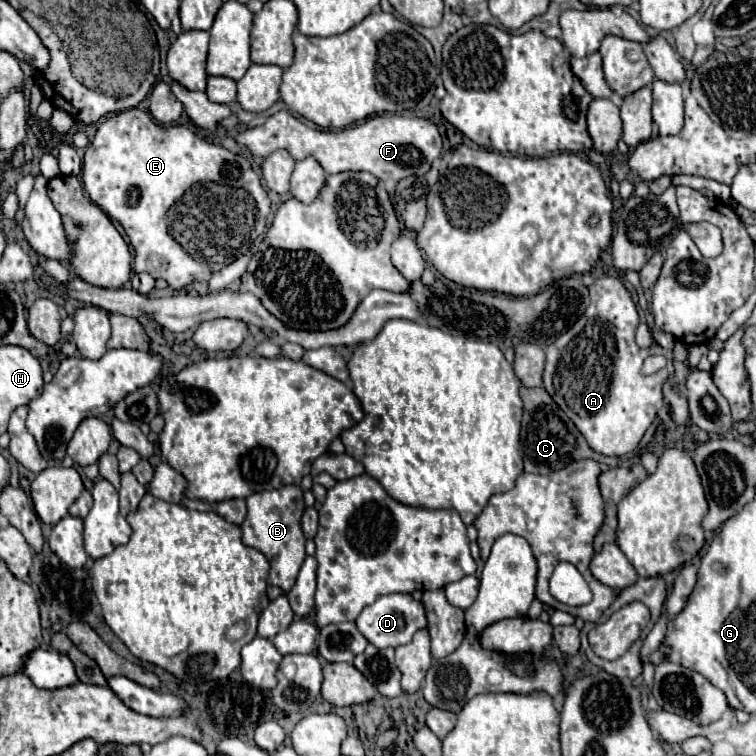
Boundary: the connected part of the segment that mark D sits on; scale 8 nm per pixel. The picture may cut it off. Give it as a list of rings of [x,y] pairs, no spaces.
[[[384,594],[374,604],[366,606],[360,616],[356,618],[358,630],[366,636],[370,644],[376,648],[388,648],[388,646],[400,646],[412,640],[414,632],[426,626],[424,606],[422,602],[416,602],[410,594]]]

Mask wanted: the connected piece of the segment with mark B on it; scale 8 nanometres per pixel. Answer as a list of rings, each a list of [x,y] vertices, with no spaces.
[[[282,486],[276,490],[256,492],[246,498],[248,514],[242,522],[242,540],[246,546],[260,550],[270,562],[268,584],[282,588],[286,594],[296,584],[296,574],[300,572],[300,562],[306,558],[306,536],[302,532],[300,520],[306,510],[304,492],[300,486]]]

